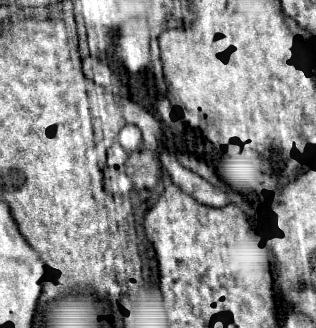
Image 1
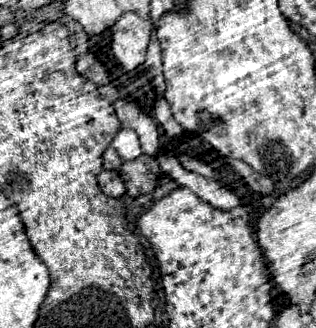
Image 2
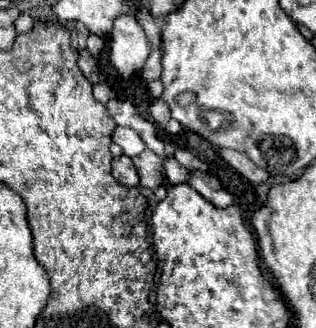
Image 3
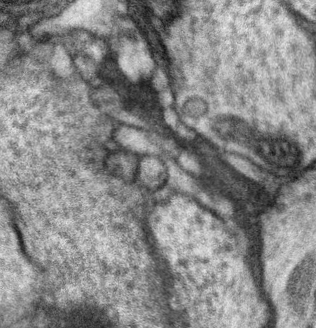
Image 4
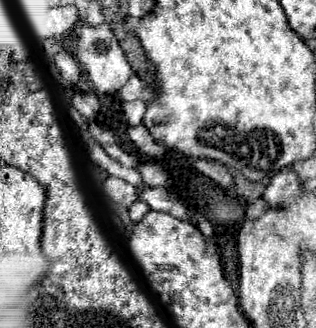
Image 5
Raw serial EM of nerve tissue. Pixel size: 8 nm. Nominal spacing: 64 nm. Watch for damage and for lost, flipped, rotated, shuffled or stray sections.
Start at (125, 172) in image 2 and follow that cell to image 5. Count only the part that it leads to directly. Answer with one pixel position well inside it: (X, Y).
(117, 190)

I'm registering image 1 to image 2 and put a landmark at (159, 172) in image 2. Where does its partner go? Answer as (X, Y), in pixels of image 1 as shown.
(162, 169)

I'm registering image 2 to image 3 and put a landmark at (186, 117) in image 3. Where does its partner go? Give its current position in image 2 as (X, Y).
(187, 121)

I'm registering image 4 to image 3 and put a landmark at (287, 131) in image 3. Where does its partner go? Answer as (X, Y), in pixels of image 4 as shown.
(283, 137)

